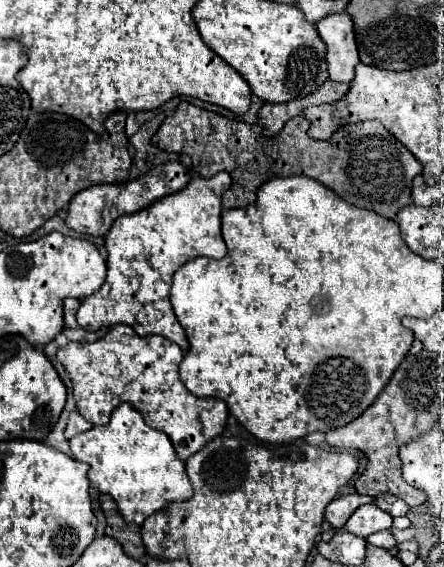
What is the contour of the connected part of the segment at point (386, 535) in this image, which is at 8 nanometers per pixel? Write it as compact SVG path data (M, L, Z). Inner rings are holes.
M378 531L374 535L368 537L368 543L370 545L378 545L378 547L384 547L384 549L392 549L398 545L396 537L390 533L390 531Z

